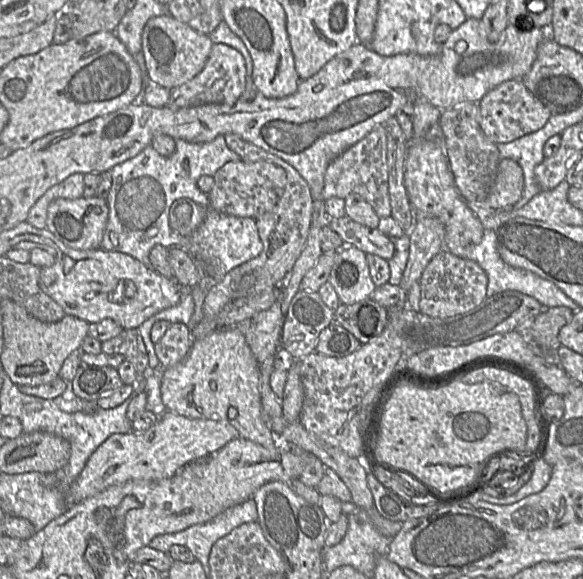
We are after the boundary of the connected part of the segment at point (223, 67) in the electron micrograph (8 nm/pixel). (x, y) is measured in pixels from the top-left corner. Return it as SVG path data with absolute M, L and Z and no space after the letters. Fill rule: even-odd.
M213 44L202 71L191 80L172 90L166 106L171 109L204 104L234 105L242 96L246 86L246 65L241 53L225 44Z

